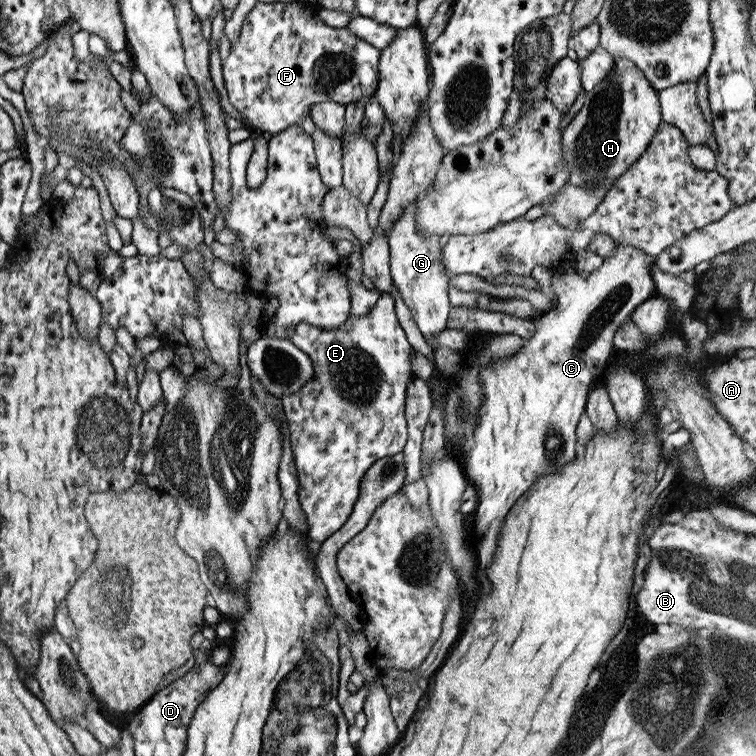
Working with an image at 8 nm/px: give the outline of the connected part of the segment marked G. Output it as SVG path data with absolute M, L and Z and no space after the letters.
M417 199L402 211L388 231L390 273L404 304L410 309L412 320L416 322L425 341L430 341L447 328L447 318L452 308L448 300L450 279L442 263L442 248L446 246L449 236L424 237L416 227L416 210Z

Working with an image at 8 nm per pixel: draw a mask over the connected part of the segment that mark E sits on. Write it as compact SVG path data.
M381 294L370 314L352 315L339 327L323 329L301 322L287 334L300 351L310 355L313 377L294 394L281 396L283 414L291 432L295 467L299 480L298 494L302 510L309 526L310 540L325 541L348 520L354 503L360 496L360 481L370 465L379 458L398 454L408 440L405 398L408 381L413 377L412 345L396 317L394 298Z

